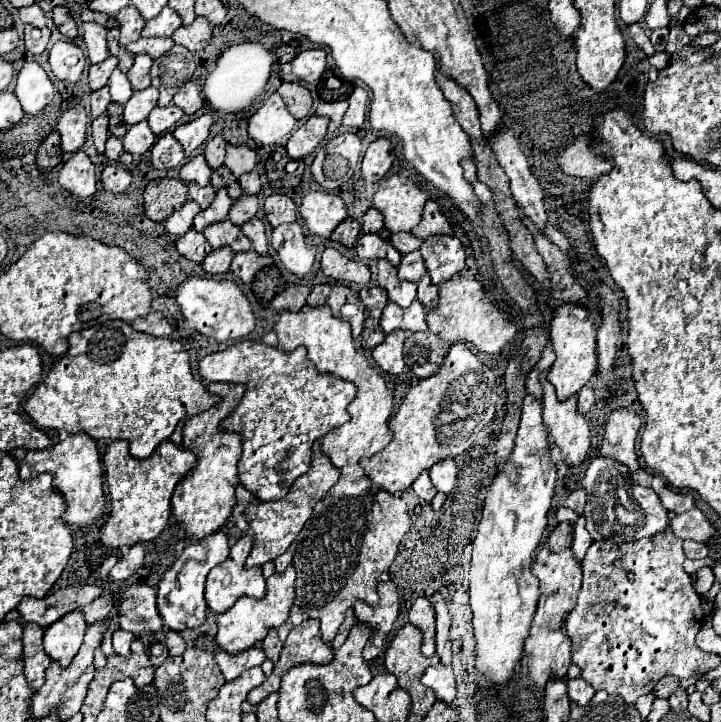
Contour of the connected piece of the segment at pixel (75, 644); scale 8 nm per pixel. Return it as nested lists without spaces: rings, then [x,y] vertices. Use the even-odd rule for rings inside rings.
[[[69,612],[63,620],[57,620],[45,630],[45,652],[51,660],[59,662],[63,668],[71,664],[85,636],[87,622],[83,620],[83,612]]]

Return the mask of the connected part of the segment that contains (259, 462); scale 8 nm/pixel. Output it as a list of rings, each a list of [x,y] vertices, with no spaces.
[[[241,340],[227,346],[221,352],[205,356],[199,362],[199,376],[207,382],[235,382],[245,386],[245,394],[239,406],[221,422],[221,428],[241,434],[243,438],[243,454],[239,460],[241,484],[251,494],[257,494],[257,498],[263,502],[285,498],[293,480],[309,470],[313,442],[349,420],[347,404],[353,400],[357,392],[357,388],[351,382],[343,382],[335,376],[323,376],[315,372],[315,366],[307,360],[305,348],[297,348],[291,354],[287,352],[283,354],[283,350],[255,340]]]

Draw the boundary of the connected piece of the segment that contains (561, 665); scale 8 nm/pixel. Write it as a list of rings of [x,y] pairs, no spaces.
[[[561,522],[549,534],[547,544],[541,546],[541,552],[537,554],[537,558],[533,562],[533,574],[541,582],[541,598],[539,598],[537,612],[535,612],[535,618],[533,618],[531,628],[529,628],[529,636],[525,640],[525,654],[529,658],[529,674],[531,674],[533,682],[537,684],[537,688],[545,688],[545,684],[549,682],[551,676],[565,678],[567,676],[567,668],[571,666],[571,640],[569,640],[569,636],[565,632],[565,618],[571,612],[571,608],[575,608],[577,594],[579,594],[579,588],[581,588],[581,562],[575,558],[575,554],[571,550],[571,544],[573,544],[571,534],[573,534],[573,524]]]

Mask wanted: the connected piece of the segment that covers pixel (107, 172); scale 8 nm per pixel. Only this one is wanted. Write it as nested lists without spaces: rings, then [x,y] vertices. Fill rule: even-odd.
[[[109,164],[101,174],[101,184],[103,184],[103,190],[119,194],[131,184],[131,174],[119,164]]]

